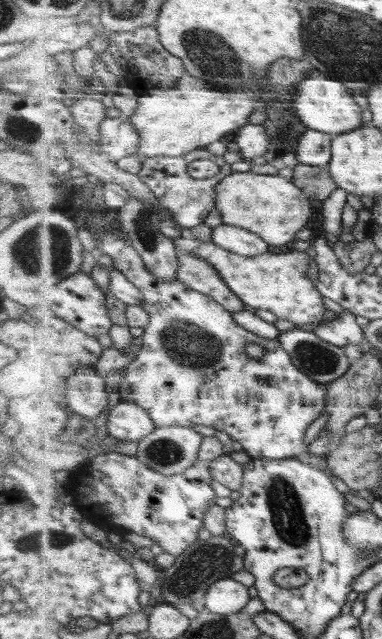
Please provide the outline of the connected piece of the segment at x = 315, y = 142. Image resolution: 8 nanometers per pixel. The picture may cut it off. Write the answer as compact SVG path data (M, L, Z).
M308 129L300 138L297 154L301 164L329 168L333 160L334 135L320 130Z

